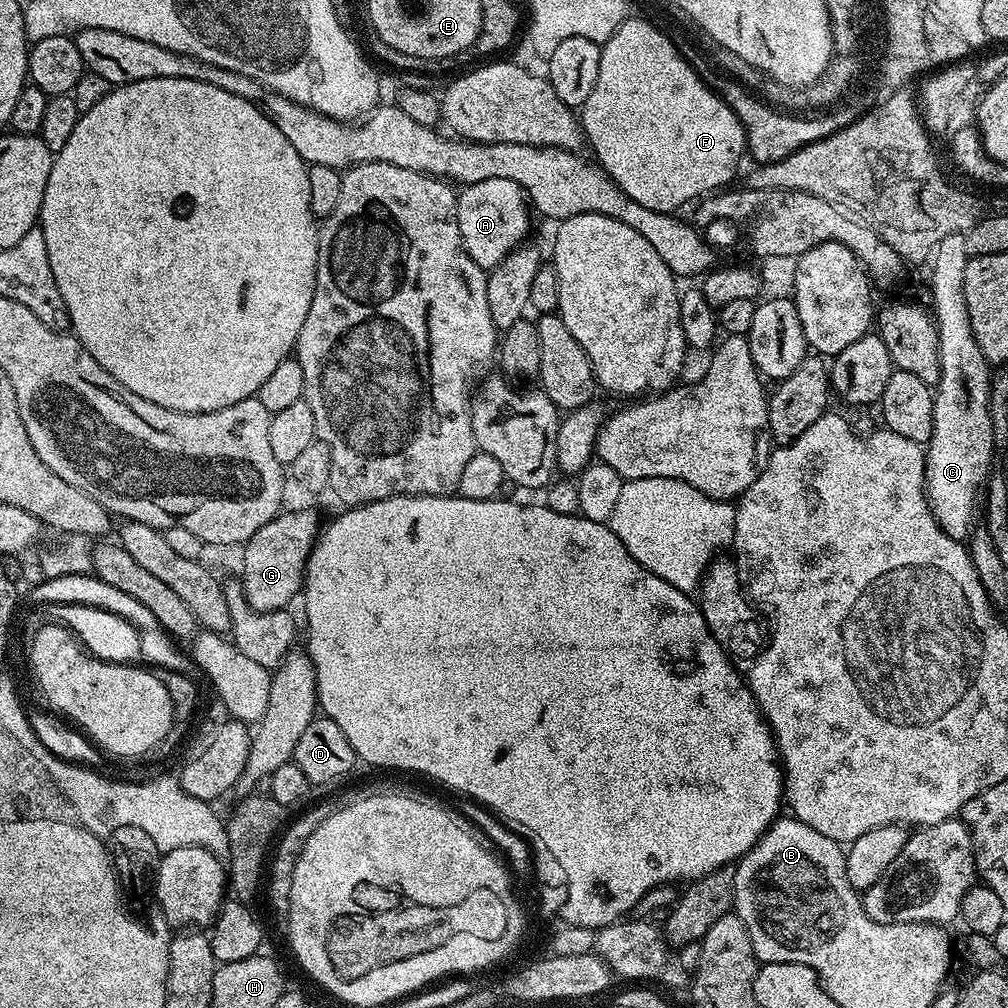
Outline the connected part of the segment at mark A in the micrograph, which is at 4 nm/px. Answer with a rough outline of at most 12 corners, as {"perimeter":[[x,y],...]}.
{"perimeter":[[510,178],[456,197],[462,246],[491,270],[525,243],[530,204]]}

